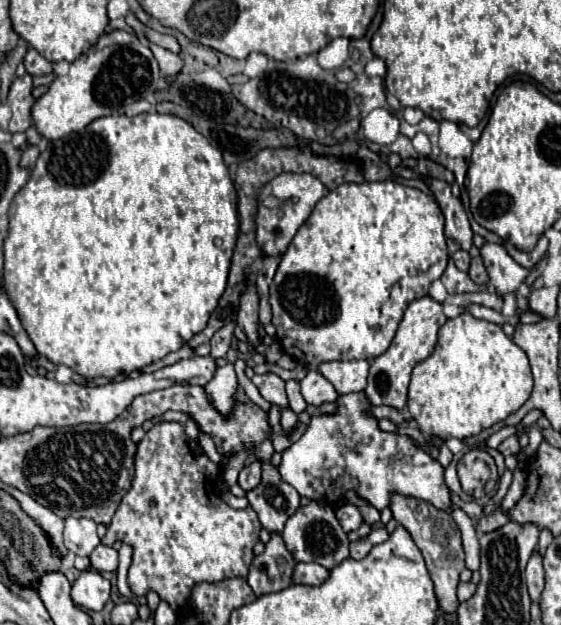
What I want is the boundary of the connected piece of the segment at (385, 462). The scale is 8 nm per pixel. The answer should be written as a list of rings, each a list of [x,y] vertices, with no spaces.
[[[365,392],[339,396],[335,406],[337,410],[333,414],[311,416],[305,434],[281,452],[279,472],[287,484],[301,496],[331,506],[341,504],[345,492],[353,490],[377,510],[389,506],[391,494],[425,500],[445,512],[453,510],[455,504],[443,480],[443,466],[423,452],[413,438],[397,432],[383,432],[377,426],[377,418],[369,414],[371,402]]]

